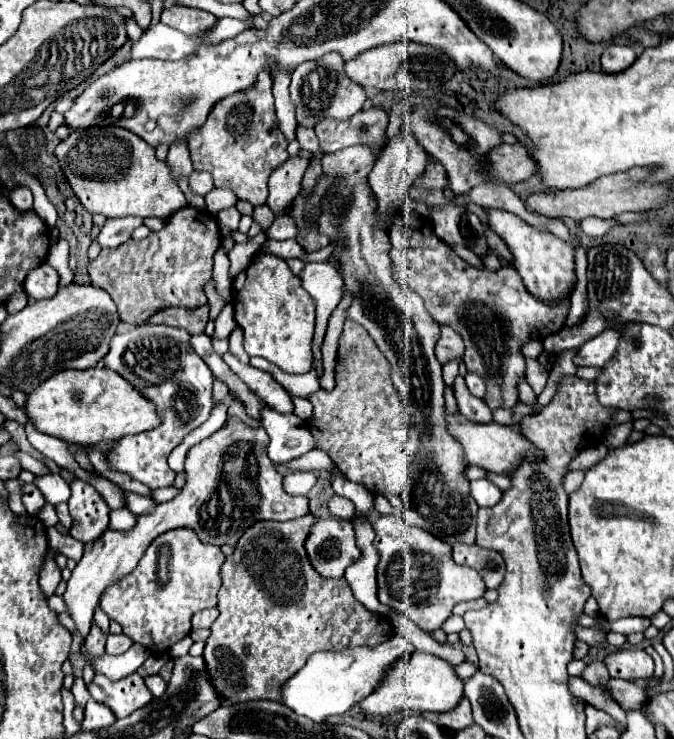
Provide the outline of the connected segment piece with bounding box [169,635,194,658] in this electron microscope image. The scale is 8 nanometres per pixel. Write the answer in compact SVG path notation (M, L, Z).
M187 635L177 643L175 643L172 648L170 647L169 653L173 658L184 656L189 653L189 650L192 646L194 641L190 637L190 635Z

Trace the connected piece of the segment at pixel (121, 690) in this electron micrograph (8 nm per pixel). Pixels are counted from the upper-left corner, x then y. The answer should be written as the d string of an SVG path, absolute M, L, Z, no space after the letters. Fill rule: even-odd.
M136 672L118 682L108 680L104 674L96 674L88 690L90 696L96 702L106 704L116 718L126 718L128 714L138 708L144 708L152 700L152 694L144 686L142 676L138 676Z

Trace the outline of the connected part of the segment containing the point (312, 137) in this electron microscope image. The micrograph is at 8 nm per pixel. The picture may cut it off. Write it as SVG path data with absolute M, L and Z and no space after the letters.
M298 128L296 135L301 149L312 151L318 159L322 159L324 153L320 148L319 140L313 129Z

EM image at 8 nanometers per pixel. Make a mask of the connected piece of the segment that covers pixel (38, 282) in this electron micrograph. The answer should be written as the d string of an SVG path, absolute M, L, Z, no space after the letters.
M42 264L40 268L34 268L28 274L28 278L24 282L24 288L26 288L26 294L28 296L32 296L36 300L44 300L44 298L56 296L58 284L60 284L58 272L52 266Z

